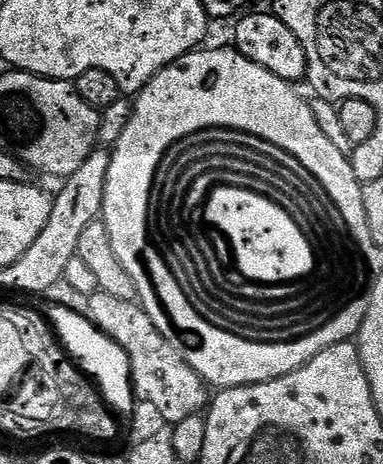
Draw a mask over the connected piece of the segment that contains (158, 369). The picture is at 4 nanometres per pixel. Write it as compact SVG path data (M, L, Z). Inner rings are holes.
M100 291L86 297L85 304L87 319L125 350L131 364L131 383L138 399L154 405L168 425L174 426L185 418L200 415L208 407L208 385L195 373L193 366L165 342L157 326L153 326L153 318L145 314L142 306L135 302L121 302L121 298Z

